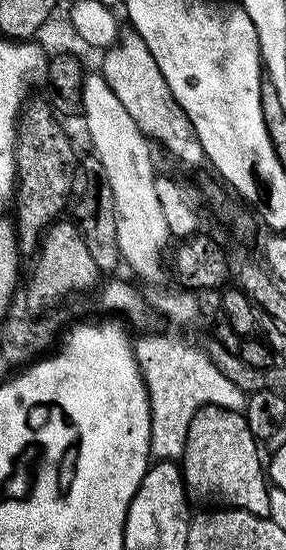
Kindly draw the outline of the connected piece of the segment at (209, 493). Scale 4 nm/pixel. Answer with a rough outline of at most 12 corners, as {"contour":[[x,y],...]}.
{"contour":[[241,412],[183,429],[190,501],[269,515],[267,468]]}

